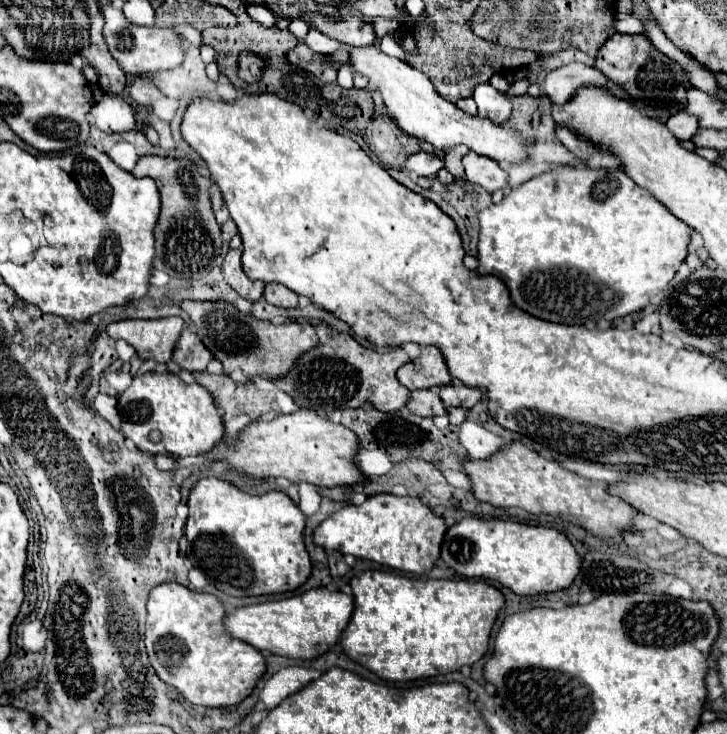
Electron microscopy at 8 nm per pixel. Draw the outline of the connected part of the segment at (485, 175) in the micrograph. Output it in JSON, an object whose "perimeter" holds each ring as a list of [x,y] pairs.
{"perimeter":[[[469,152],[463,156],[463,166],[465,166],[465,176],[473,184],[483,186],[487,192],[495,192],[507,186],[507,172],[497,162],[485,156]]]}

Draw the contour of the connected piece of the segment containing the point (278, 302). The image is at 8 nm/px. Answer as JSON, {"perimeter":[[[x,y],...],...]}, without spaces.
{"perimeter":[[[265,284],[265,294],[263,298],[269,304],[275,306],[283,306],[283,308],[295,308],[297,306],[297,294],[291,292],[289,288],[281,286],[281,284]]]}

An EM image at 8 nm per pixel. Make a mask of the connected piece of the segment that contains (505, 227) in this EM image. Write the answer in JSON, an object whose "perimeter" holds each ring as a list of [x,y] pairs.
{"perimeter":[[[563,168],[559,172],[543,172],[543,174],[527,180],[519,188],[511,190],[511,194],[505,196],[501,200],[501,204],[491,204],[489,208],[481,210],[479,222],[481,222],[481,230],[479,230],[477,274],[499,276],[507,284],[507,288],[511,292],[511,300],[517,308],[521,308],[541,320],[559,322],[559,324],[589,324],[589,322],[597,322],[601,318],[615,320],[615,318],[643,310],[649,304],[649,300],[671,282],[673,274],[683,264],[683,260],[687,256],[687,244],[689,244],[689,232],[691,232],[691,228],[685,222],[675,218],[647,190],[639,188],[623,170],[591,170],[591,168]]]}

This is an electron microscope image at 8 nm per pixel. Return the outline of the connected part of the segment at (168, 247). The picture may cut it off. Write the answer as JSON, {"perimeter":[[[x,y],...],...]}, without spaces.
{"perimeter":[[[161,156],[139,158],[137,166],[133,168],[133,176],[153,178],[161,192],[161,214],[155,228],[155,270],[163,270],[173,278],[185,280],[205,278],[221,254],[221,228],[215,222],[211,202],[207,202],[207,186],[211,184],[209,178],[199,176],[189,160]]]}

